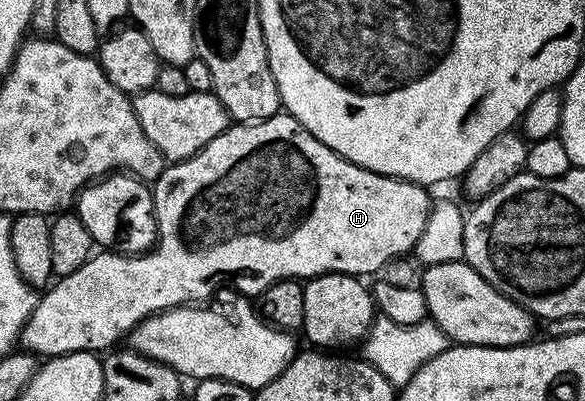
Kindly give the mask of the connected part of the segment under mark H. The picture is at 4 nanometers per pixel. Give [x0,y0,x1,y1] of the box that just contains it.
[19,112,431,356]

